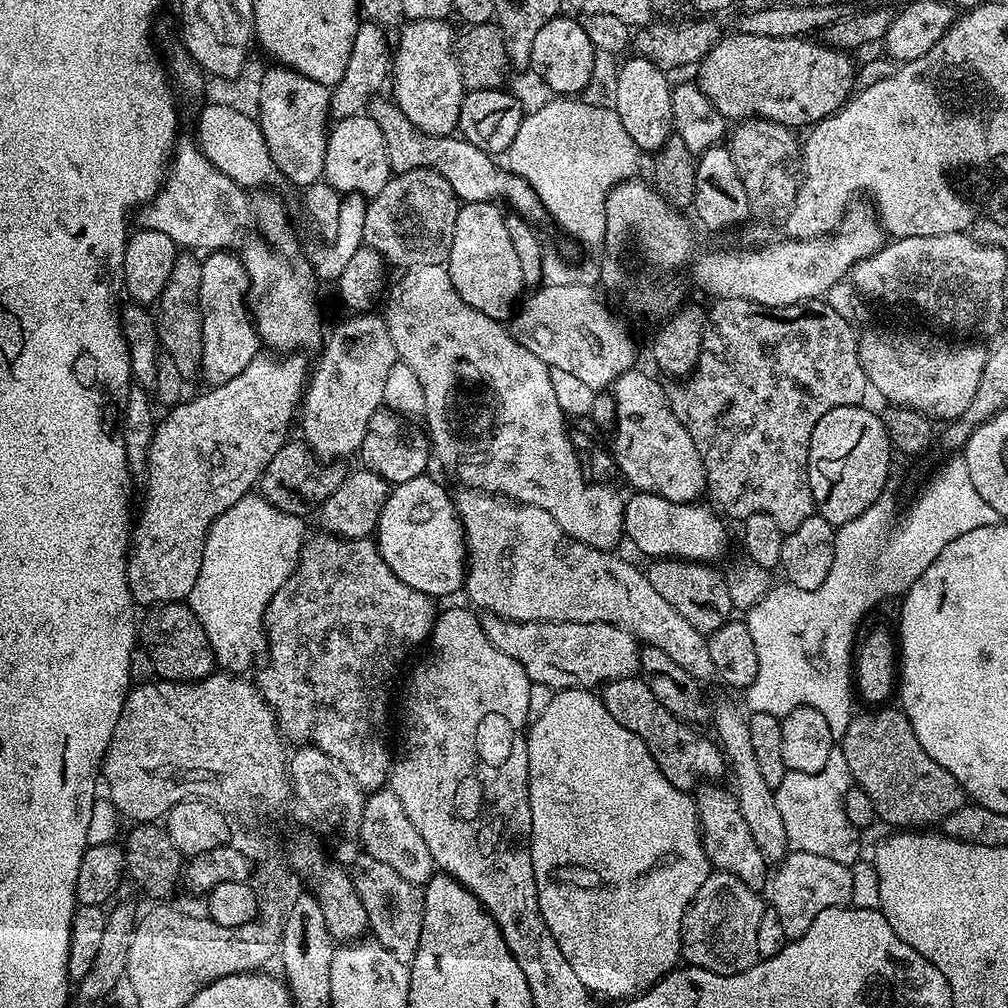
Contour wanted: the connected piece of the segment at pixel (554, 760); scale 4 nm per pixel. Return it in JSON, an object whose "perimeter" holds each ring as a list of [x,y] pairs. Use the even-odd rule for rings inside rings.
{"perimeter":[[[567,688],[553,695],[553,700],[540,712],[540,717],[531,721],[527,729],[528,737],[528,797],[530,798],[530,814],[532,815],[532,865],[538,890],[538,906],[542,910],[542,918],[554,934],[554,942],[558,942],[558,950],[562,950],[562,958],[570,962],[570,970],[578,974],[578,982],[586,986],[593,994],[601,992],[612,1000],[627,1001],[637,994],[647,992],[664,976],[677,967],[681,959],[680,935],[682,922],[692,899],[698,894],[702,882],[706,882],[710,871],[710,863],[704,853],[701,840],[701,828],[697,821],[696,805],[691,795],[680,792],[656,768],[650,750],[626,726],[618,726],[606,710],[603,699],[595,691],[586,688]]]}

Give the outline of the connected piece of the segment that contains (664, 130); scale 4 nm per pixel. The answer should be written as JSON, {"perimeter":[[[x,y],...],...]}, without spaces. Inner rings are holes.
{"perimeter":[[[631,58],[620,68],[616,76],[616,101],[614,107],[618,118],[622,118],[622,126],[626,126],[626,134],[634,138],[637,148],[644,154],[659,152],[666,141],[673,135],[672,127],[672,90],[668,84],[669,77],[658,66],[649,60]]]}

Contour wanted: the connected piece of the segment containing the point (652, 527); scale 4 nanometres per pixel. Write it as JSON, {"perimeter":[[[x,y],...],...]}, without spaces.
{"perimeter":[[[641,491],[632,495],[636,496],[629,495],[624,505],[624,536],[632,539],[633,546],[642,555],[679,561],[716,562],[723,554],[724,543],[728,540],[725,521],[715,511],[712,513],[704,502],[675,504]]]}

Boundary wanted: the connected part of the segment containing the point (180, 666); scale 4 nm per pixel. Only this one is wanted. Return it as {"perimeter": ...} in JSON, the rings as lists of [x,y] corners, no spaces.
{"perimeter":[[[187,603],[161,604],[153,607],[148,617],[143,617],[138,628],[138,640],[142,650],[150,654],[154,662],[156,676],[161,680],[171,680],[190,684],[197,680],[207,680],[216,668],[216,659],[210,642]]]}

